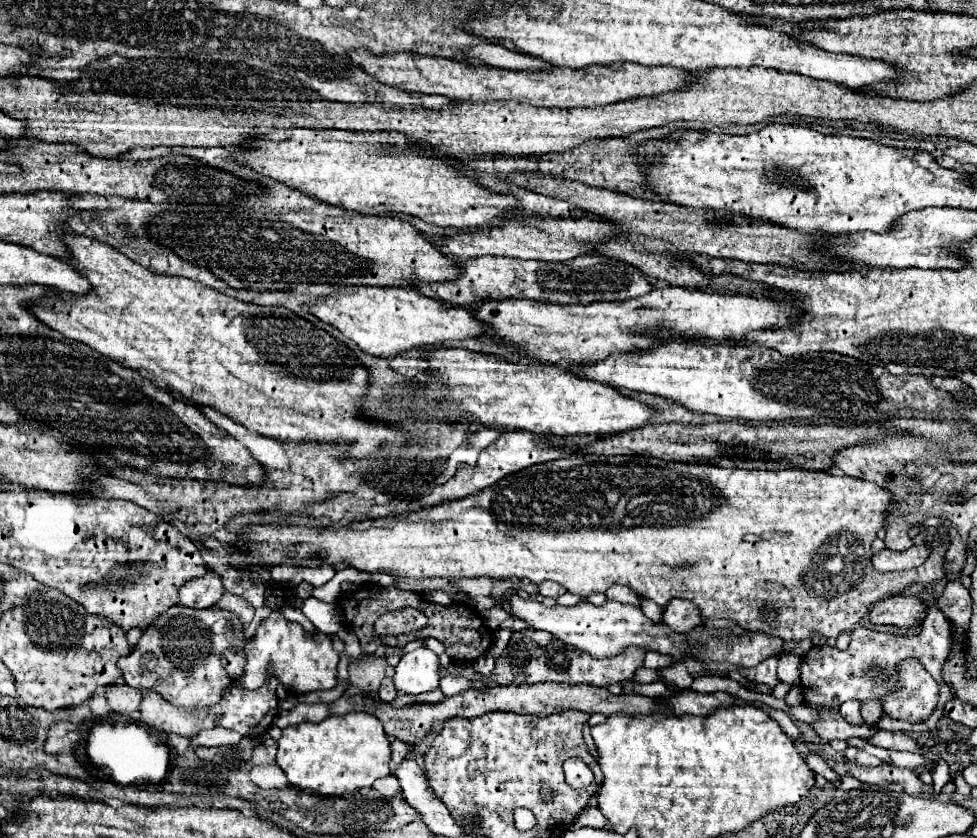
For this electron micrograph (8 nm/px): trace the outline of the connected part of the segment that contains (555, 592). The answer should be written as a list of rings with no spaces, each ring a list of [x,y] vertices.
[[[543,582],[543,584],[539,584],[539,594],[541,596],[553,596],[553,598],[557,598],[557,596],[561,596],[561,594],[565,594],[567,590],[561,586],[561,584],[557,584],[557,582]]]

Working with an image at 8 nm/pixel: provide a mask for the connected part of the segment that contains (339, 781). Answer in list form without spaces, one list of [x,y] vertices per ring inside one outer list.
[[[349,712],[343,716],[329,716],[319,724],[303,722],[297,726],[283,728],[283,736],[277,742],[277,764],[287,774],[291,786],[311,790],[321,796],[339,796],[359,788],[371,788],[377,778],[391,774],[391,748],[379,718],[367,712]]]

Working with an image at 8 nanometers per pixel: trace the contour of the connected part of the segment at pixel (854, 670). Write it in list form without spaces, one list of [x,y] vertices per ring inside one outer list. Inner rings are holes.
[[[929,606],[927,618],[921,624],[919,636],[895,636],[885,632],[875,632],[869,628],[857,628],[851,632],[851,644],[847,650],[839,650],[835,646],[815,646],[811,648],[803,660],[801,660],[801,682],[803,682],[803,696],[807,706],[829,706],[839,708],[847,700],[869,700],[889,694],[897,686],[897,674],[895,664],[899,664],[905,658],[919,660],[925,670],[933,676],[933,680],[939,686],[939,702],[929,716],[927,722],[905,722],[905,720],[893,720],[889,716],[881,716],[879,724],[885,730],[897,730],[897,732],[927,732],[933,730],[937,720],[943,716],[943,706],[947,700],[953,698],[953,690],[947,688],[941,676],[941,668],[945,662],[945,656],[951,646],[951,628],[949,620],[943,616],[943,612],[937,606]]]

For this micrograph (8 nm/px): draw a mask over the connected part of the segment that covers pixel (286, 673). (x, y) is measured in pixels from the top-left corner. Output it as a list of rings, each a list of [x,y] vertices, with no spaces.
[[[275,610],[247,642],[247,664],[245,676],[239,680],[245,688],[259,688],[269,678],[277,678],[289,692],[305,694],[315,690],[329,690],[337,684],[337,662],[339,652],[335,652],[331,638],[323,632],[309,634],[299,624],[287,622],[279,610]]]

